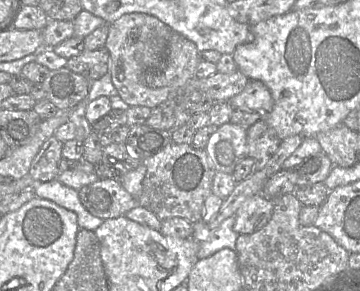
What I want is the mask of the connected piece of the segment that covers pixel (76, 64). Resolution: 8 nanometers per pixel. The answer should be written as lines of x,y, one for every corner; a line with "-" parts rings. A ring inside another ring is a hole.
105,47
93,51
84,50
79,55
69,58
66,67
92,82
108,72
109,56

